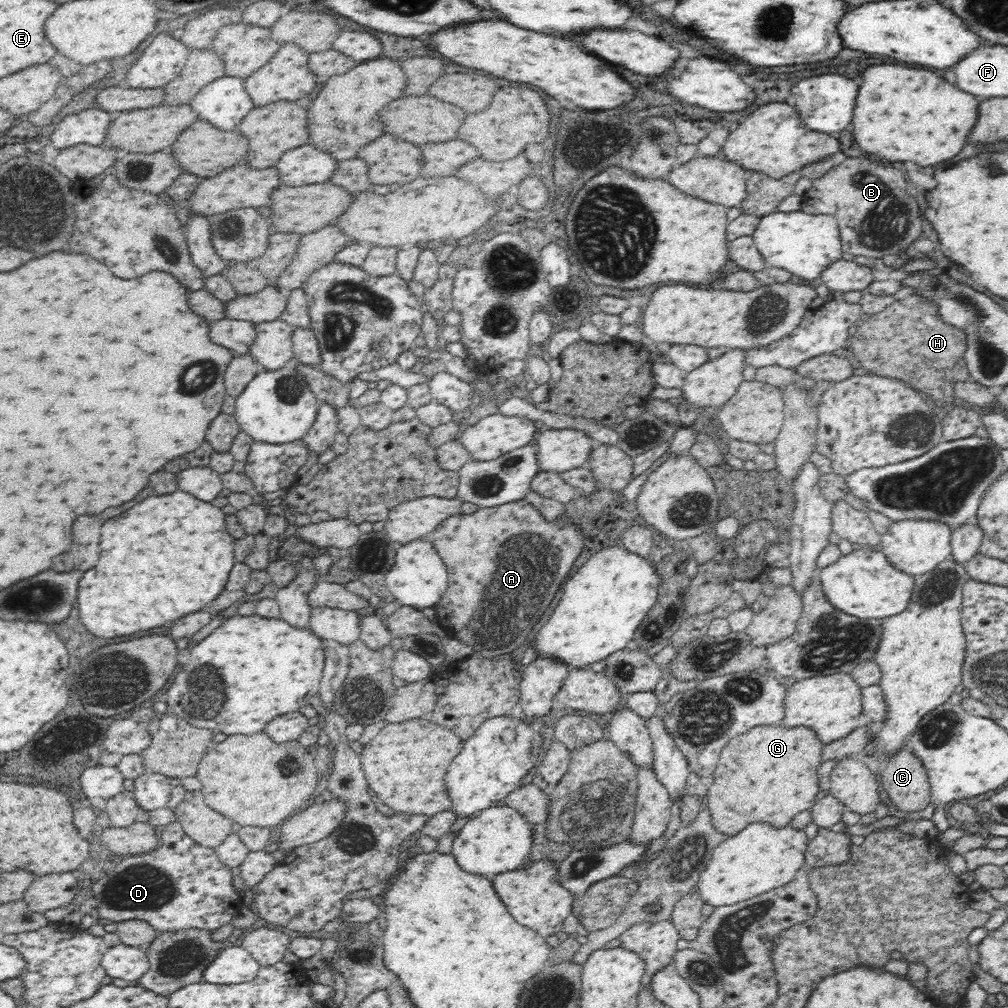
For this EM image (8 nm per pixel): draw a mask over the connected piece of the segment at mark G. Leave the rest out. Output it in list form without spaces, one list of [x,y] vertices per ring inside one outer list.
[[[780,723],[755,727],[741,736],[735,736],[721,750],[722,756],[719,756],[710,779],[707,806],[710,820],[714,829],[726,836],[734,836],[752,823],[766,823],[774,828],[787,827],[796,814],[814,806],[814,798],[819,792],[818,767],[824,744],[818,741],[816,734],[804,726],[785,728]]]

